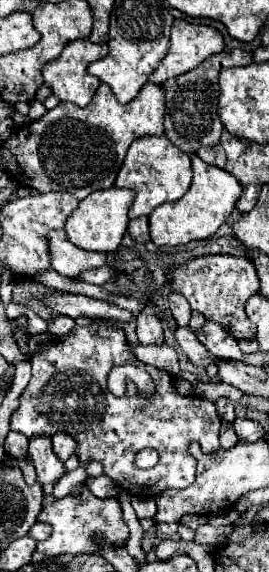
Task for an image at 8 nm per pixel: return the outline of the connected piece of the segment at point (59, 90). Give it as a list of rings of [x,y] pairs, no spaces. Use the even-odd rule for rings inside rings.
[[[89,39],[71,41],[71,43],[63,49],[63,53],[61,53],[59,59],[49,61],[49,63],[43,67],[45,85],[47,85],[47,87],[53,91],[53,95],[59,97],[61,101],[75,103],[77,107],[89,105],[101,81],[99,81],[97,77],[89,75],[89,73],[87,73],[87,67],[89,67],[89,63],[103,59],[107,53],[109,53],[109,47],[107,47],[107,45],[95,45],[95,43],[91,43]]]

